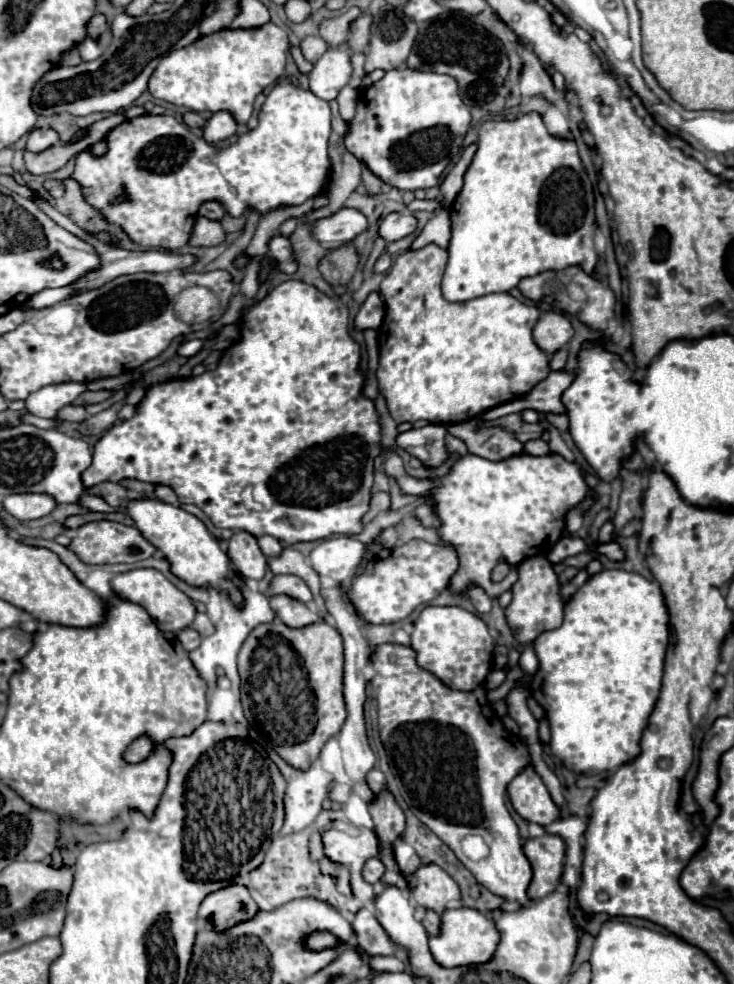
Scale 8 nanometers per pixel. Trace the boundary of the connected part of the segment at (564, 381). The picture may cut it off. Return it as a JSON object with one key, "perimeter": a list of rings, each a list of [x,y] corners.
{"perimeter":[[[560,370],[560,372],[550,372],[546,380],[542,380],[528,396],[522,396],[518,402],[508,402],[508,404],[500,404],[488,412],[484,412],[480,418],[482,420],[494,420],[500,416],[508,416],[514,412],[522,412],[522,410],[536,410],[538,414],[546,414],[546,412],[554,412],[554,414],[564,414],[566,408],[560,400],[562,392],[572,384],[574,380],[574,372],[568,370]]]}

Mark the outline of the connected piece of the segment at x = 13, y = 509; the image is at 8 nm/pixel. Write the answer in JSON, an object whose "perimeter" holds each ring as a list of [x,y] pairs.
{"perimeter":[[[12,494],[6,496],[2,504],[8,514],[24,522],[24,520],[46,516],[56,506],[56,500],[48,494]]]}

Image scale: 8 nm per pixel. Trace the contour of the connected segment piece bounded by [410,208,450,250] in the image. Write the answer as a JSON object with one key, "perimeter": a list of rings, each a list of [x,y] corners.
{"perimeter":[[[440,208],[440,210],[436,210],[434,218],[430,218],[428,224],[422,228],[422,232],[416,236],[410,250],[424,248],[426,244],[436,244],[440,248],[448,248],[448,242],[450,242],[450,216],[448,216],[448,210]]]}

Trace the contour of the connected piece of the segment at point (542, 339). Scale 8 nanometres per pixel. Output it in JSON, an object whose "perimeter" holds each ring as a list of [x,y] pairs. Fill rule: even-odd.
{"perimeter":[[[546,312],[534,326],[536,346],[550,356],[558,352],[562,346],[566,346],[572,334],[574,330],[572,330],[570,320],[560,312]]]}

